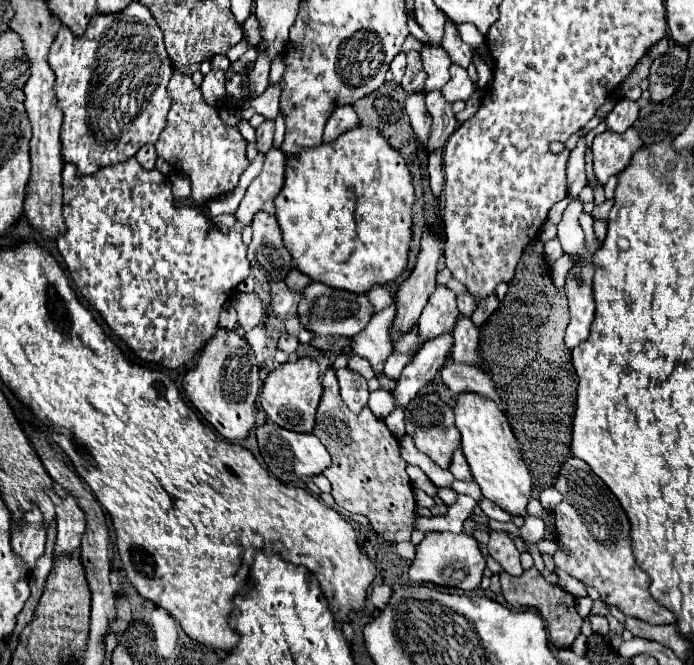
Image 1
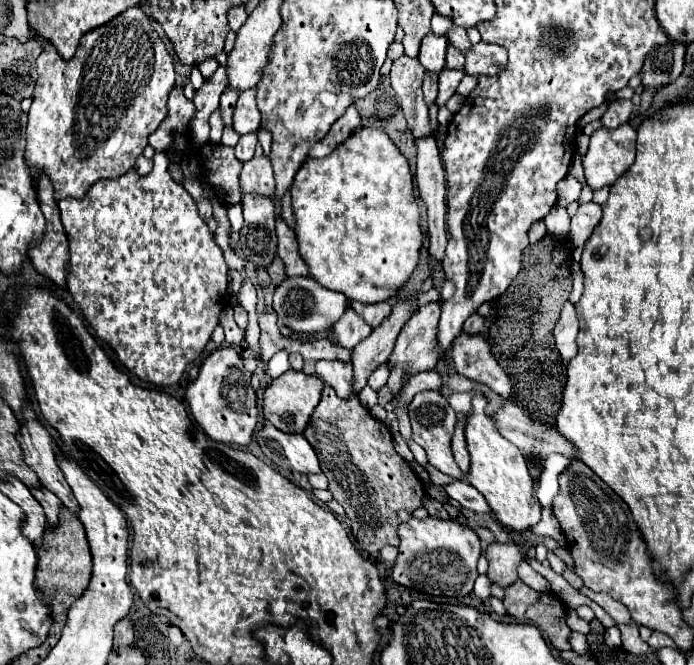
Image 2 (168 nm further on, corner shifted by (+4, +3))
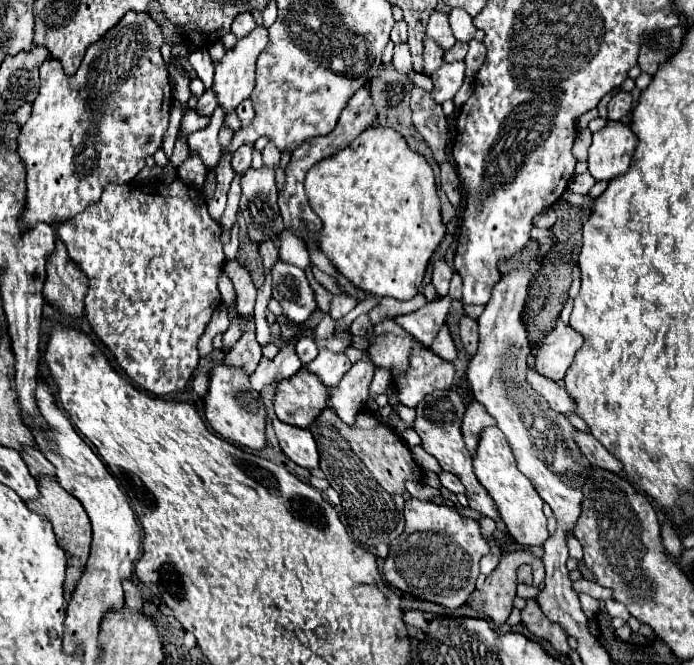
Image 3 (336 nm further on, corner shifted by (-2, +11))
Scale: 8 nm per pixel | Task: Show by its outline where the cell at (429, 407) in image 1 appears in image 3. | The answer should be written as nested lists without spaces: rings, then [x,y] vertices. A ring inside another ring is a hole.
[[[434,391],[432,395],[426,395],[418,409],[416,409],[416,421],[414,421],[414,429],[416,433],[420,435],[422,439],[422,447],[424,451],[428,451],[432,457],[436,457],[436,461],[440,463],[440,467],[444,471],[450,471],[454,473],[462,485],[466,487],[466,497],[468,497],[468,507],[494,519],[496,523],[500,521],[500,513],[496,509],[496,503],[494,499],[488,495],[488,491],[478,483],[474,471],[472,471],[472,455],[468,453],[466,445],[464,445],[464,439],[462,439],[462,431],[460,431],[460,425],[462,425],[462,417],[464,417],[464,411],[466,411],[466,405],[462,403],[460,395],[456,391]]]

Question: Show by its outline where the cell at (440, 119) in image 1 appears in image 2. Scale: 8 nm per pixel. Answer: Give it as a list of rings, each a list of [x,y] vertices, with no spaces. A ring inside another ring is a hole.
[[[426,73],[426,77],[424,77],[424,101],[428,107],[436,103],[436,95],[438,95],[438,75]]]

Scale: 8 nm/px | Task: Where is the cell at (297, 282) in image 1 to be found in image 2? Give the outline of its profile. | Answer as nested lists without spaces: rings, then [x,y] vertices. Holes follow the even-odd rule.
[[[276,257],[276,261],[272,261],[272,265],[270,265],[266,271],[268,271],[268,275],[272,277],[272,281],[274,281],[276,285],[280,285],[284,279],[288,279],[286,269],[284,269],[284,263],[282,263],[280,257]]]

